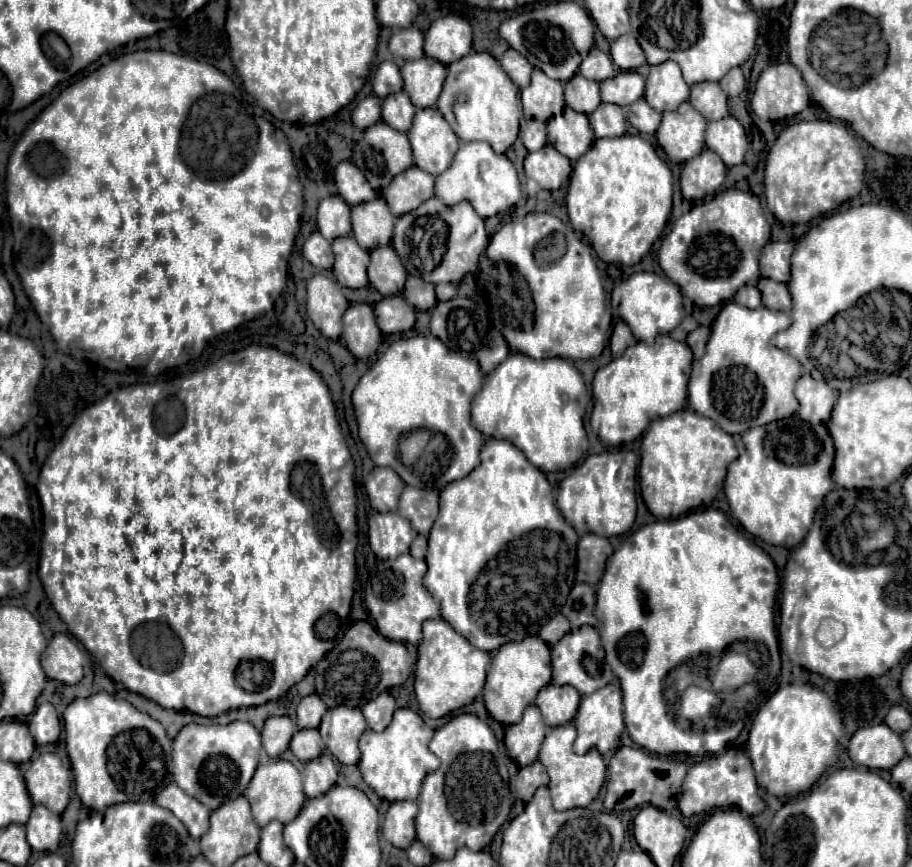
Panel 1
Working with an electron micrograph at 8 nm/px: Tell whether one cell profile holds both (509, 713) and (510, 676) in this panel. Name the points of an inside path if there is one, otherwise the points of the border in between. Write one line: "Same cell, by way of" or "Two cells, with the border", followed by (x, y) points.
Same cell, by way of (506, 695)

